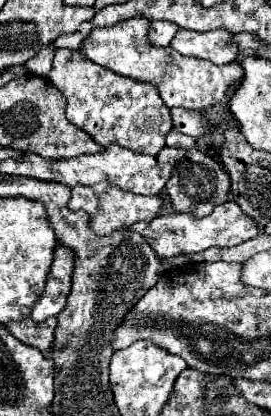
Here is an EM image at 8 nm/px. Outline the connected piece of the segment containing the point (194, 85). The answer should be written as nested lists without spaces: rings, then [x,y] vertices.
[[[126,19],[124,23],[116,23],[112,27],[96,27],[90,35],[80,43],[78,53],[88,55],[90,61],[136,81],[152,83],[162,101],[168,107],[182,107],[182,109],[204,109],[214,103],[222,103],[226,99],[226,89],[232,83],[240,83],[244,71],[238,63],[230,65],[214,65],[204,59],[194,59],[180,55],[172,47],[156,47],[148,39],[150,19]]]

